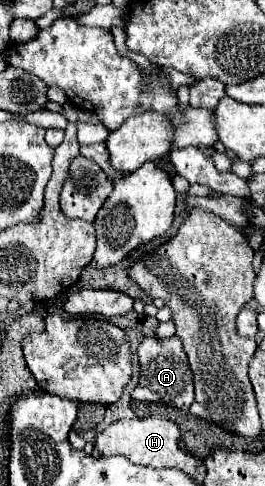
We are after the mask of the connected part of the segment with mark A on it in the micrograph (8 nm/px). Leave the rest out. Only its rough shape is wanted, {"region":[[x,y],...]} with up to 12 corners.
{"region":[[143,337],[131,399],[187,411],[191,369],[179,337]]}

